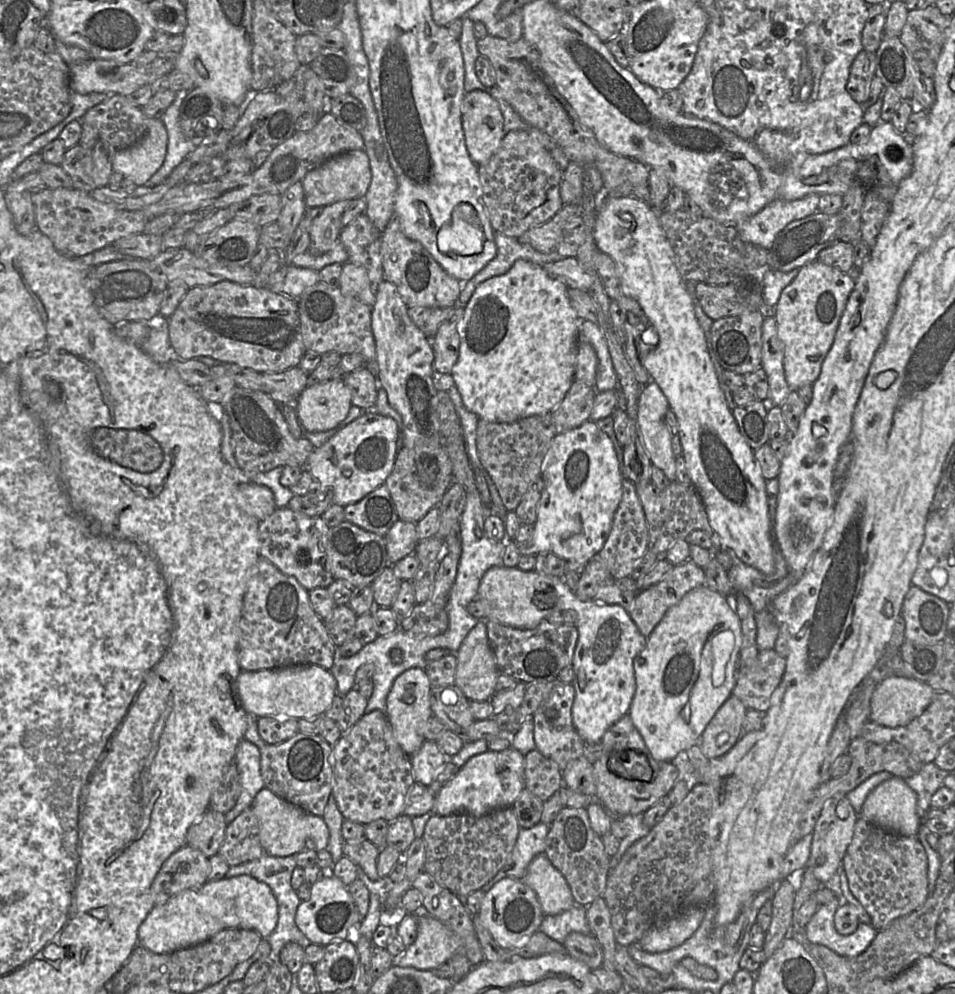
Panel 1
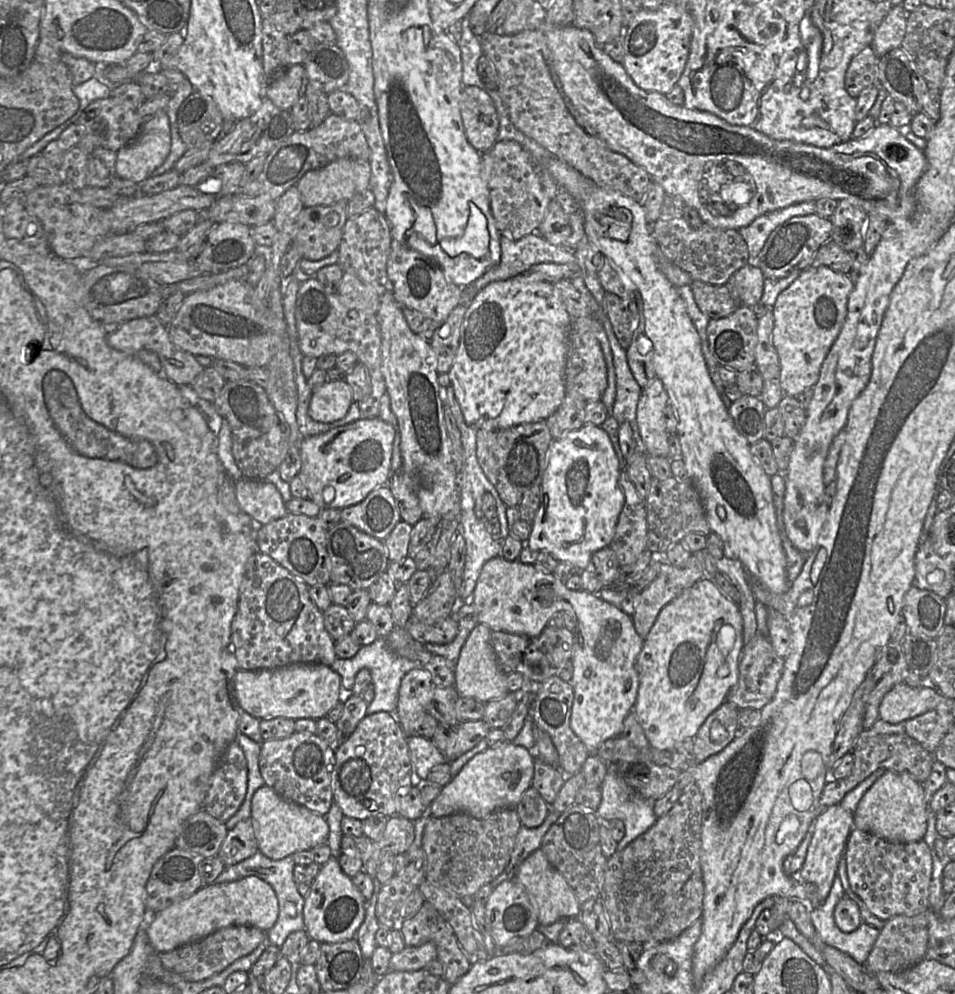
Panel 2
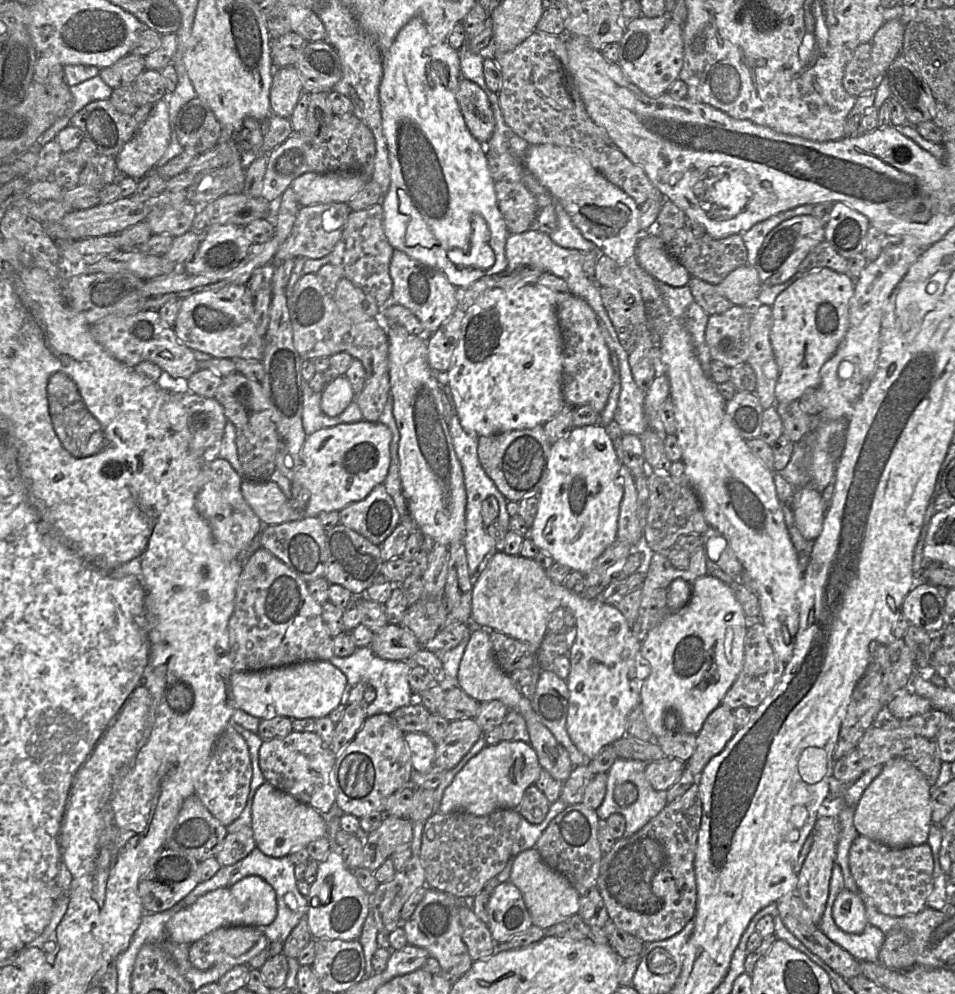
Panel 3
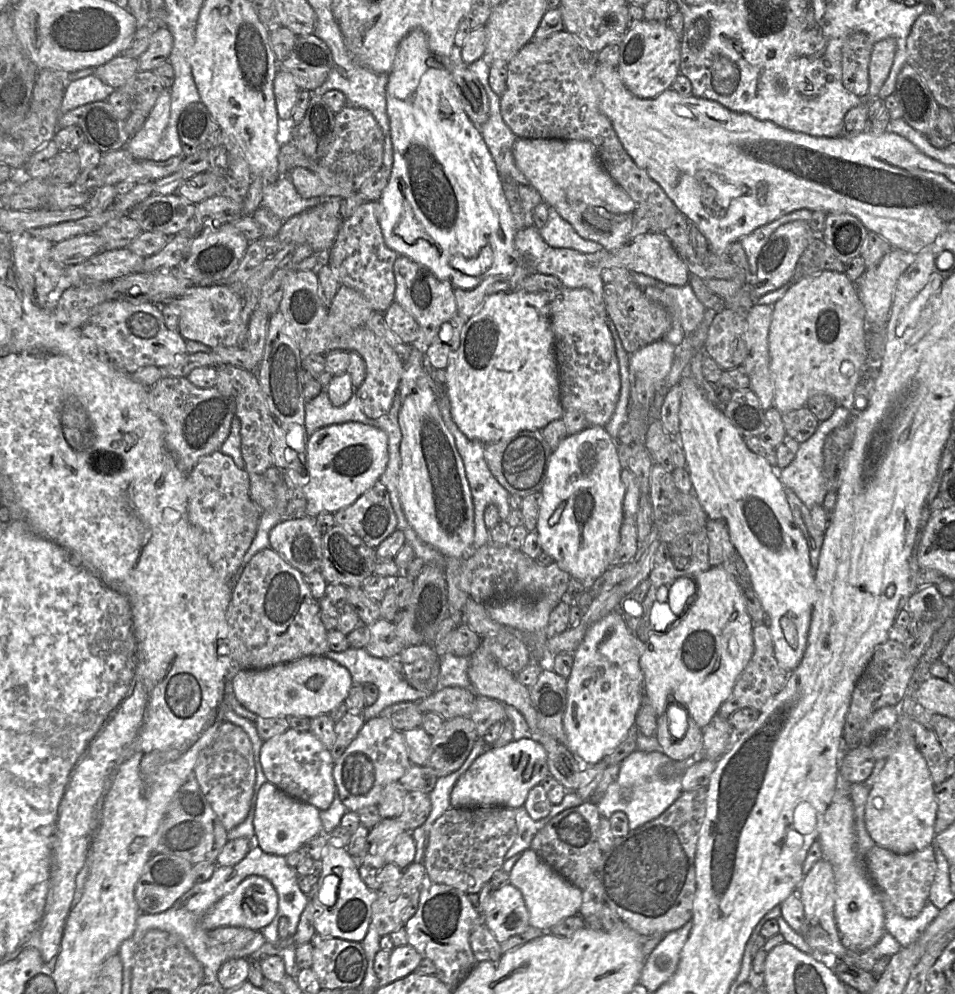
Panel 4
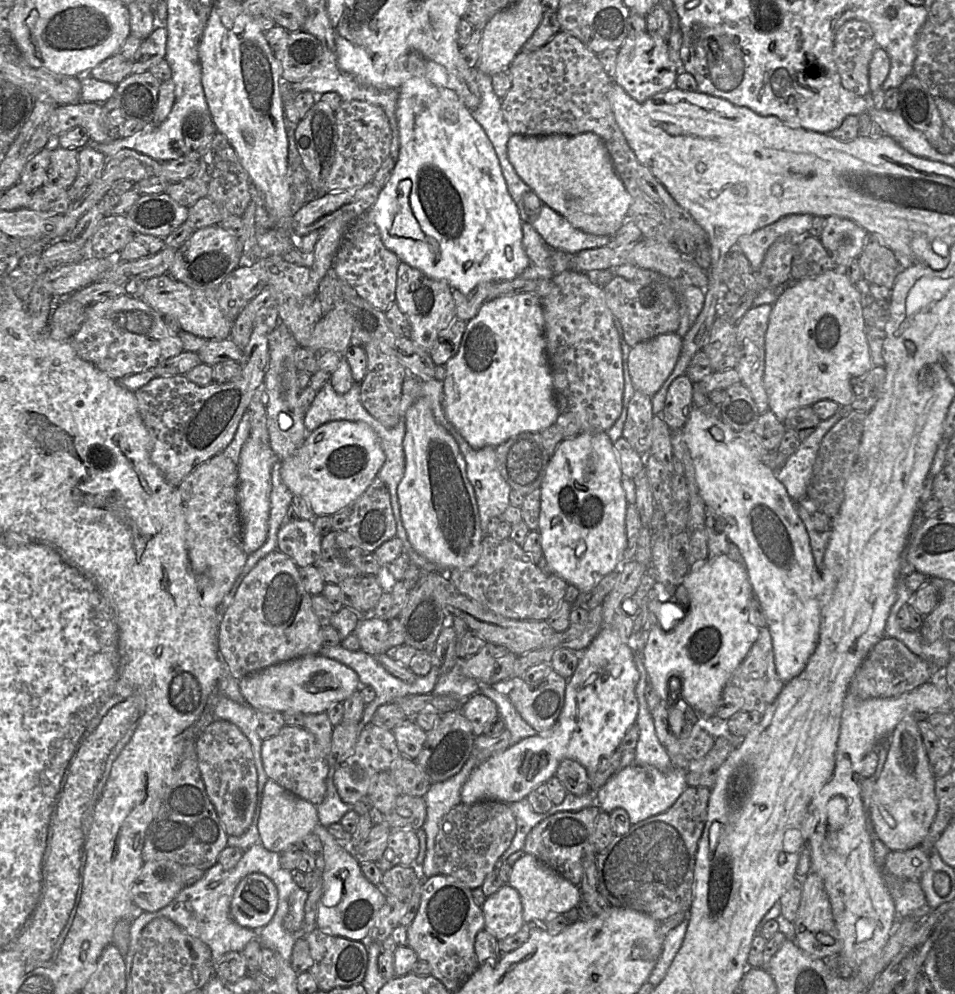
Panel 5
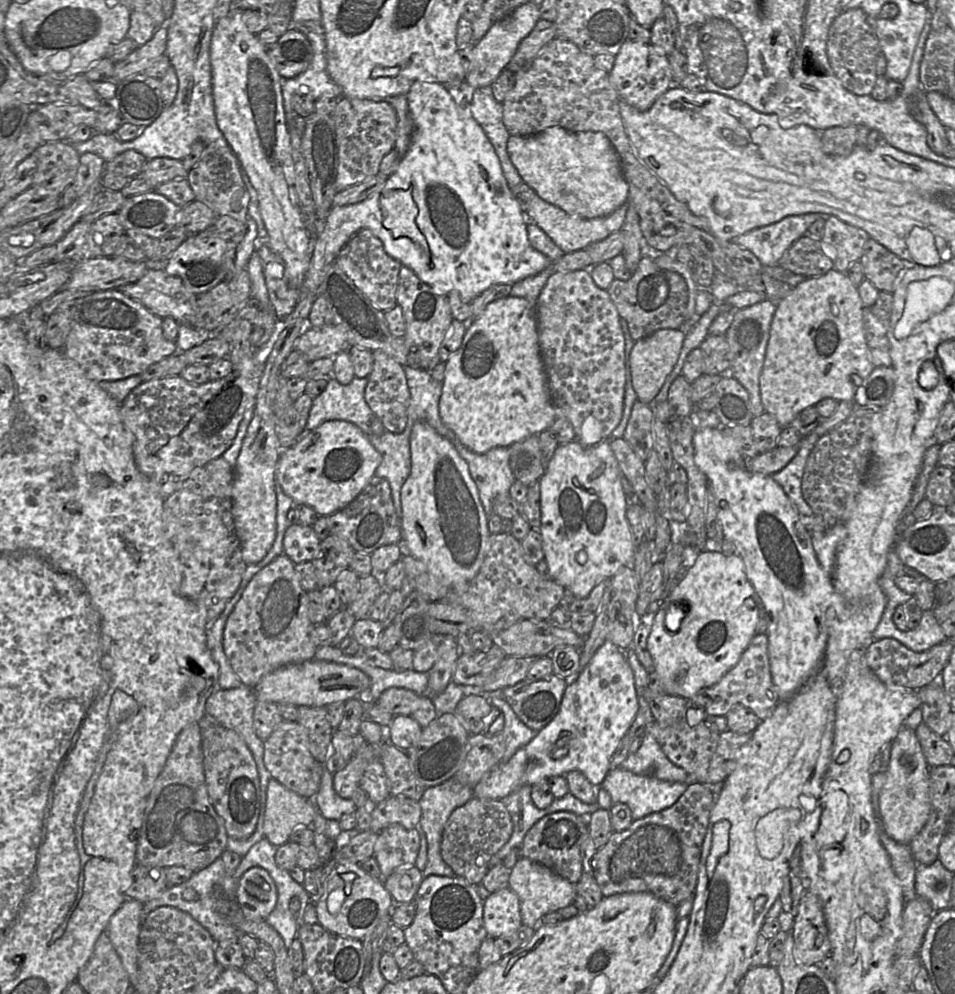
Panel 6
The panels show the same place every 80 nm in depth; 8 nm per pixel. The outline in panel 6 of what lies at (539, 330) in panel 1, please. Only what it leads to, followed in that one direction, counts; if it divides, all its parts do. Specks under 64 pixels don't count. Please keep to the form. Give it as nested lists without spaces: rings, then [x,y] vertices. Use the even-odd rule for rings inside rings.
[[[506,296],[488,304],[478,318],[468,322],[460,348],[444,364],[440,418],[473,452],[483,454],[495,447],[510,447],[530,436],[539,436],[556,419],[540,356],[536,304],[525,298]]]

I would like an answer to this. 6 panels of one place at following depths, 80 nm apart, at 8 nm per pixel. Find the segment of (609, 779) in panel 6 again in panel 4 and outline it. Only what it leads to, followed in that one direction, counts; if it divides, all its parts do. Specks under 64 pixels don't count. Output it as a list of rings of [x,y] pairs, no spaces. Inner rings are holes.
[[[635,750],[621,763],[618,778],[610,784],[604,797],[596,804],[601,817],[610,818],[614,812],[622,811],[628,817],[629,829],[634,830],[654,820],[667,810],[681,795],[681,776],[661,778],[661,767],[672,760],[661,751],[643,752]],[[621,788],[632,789],[630,800],[620,800]]]

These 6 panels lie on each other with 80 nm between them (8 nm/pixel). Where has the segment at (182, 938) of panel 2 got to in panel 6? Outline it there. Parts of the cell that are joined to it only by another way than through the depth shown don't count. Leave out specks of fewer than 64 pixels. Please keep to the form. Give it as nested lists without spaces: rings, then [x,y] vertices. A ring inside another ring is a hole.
[[[252,867],[239,879],[236,899],[247,919],[265,920],[277,902],[275,882],[265,869]]]

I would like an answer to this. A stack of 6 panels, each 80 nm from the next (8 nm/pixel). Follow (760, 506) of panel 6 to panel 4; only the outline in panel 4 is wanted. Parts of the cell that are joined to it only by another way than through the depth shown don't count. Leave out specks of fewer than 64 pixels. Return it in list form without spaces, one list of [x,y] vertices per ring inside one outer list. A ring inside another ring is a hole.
[[[682,376],[679,409],[679,443],[686,458],[693,493],[699,500],[707,517],[723,521],[727,527],[735,551],[745,562],[753,590],[765,612],[764,624],[768,626],[773,643],[774,656],[778,665],[792,672],[800,664],[808,641],[813,603],[815,600],[814,568],[810,562],[809,547],[797,526],[789,507],[785,487],[778,474],[779,468],[772,468],[768,462],[753,453],[745,444],[745,438],[725,416],[723,410],[710,404],[692,377]],[[787,617],[797,632],[796,645],[790,645],[784,636],[780,621]]]

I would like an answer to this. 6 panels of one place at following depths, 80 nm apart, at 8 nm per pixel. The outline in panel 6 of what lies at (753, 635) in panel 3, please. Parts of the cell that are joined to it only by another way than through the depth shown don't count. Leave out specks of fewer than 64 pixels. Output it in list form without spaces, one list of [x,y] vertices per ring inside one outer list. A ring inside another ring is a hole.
[[[756,634],[737,664],[717,683],[699,690],[690,703],[704,708],[708,715],[713,716],[726,716],[732,707],[741,704],[751,709],[761,720],[768,718],[779,703],[779,697],[770,671],[767,634]]]

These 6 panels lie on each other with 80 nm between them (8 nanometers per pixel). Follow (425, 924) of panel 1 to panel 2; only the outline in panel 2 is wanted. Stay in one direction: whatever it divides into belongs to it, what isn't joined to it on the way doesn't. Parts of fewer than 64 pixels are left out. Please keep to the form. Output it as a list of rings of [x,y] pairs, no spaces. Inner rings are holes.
[[[432,942],[419,946],[406,946],[401,952],[392,954],[389,971],[421,970],[435,959],[437,959],[437,949]]]

